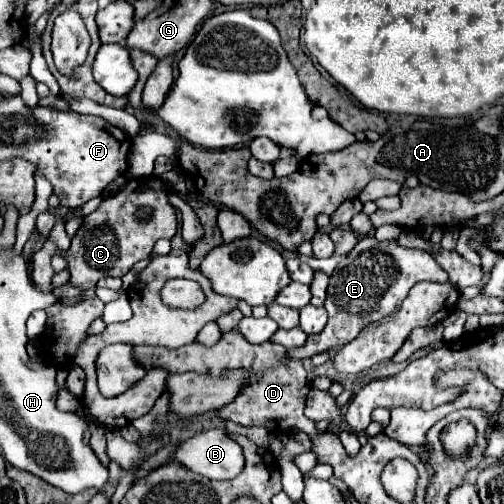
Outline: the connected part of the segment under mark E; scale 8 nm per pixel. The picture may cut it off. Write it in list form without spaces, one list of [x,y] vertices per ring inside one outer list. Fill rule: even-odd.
[[[371,235],[359,239],[355,249],[347,257],[339,259],[331,275],[325,301],[325,309],[329,313],[327,327],[323,329],[323,333],[311,335],[303,347],[289,351],[289,357],[307,359],[353,341],[363,327],[381,321],[383,317],[389,317],[393,311],[397,311],[409,289],[419,281],[445,283],[449,281],[449,277],[427,251],[405,249],[397,241],[377,243],[377,239]]]

